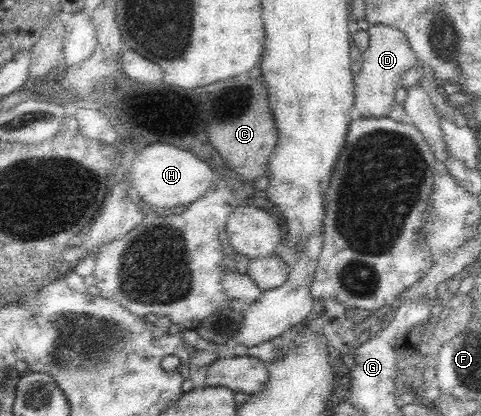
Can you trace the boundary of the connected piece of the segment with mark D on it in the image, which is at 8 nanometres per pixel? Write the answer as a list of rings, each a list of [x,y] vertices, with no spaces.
[[[377,24],[367,29],[369,33],[369,46],[362,53],[363,66],[355,80],[354,108],[359,111],[360,117],[367,119],[379,119],[388,117],[395,107],[395,89],[398,85],[404,85],[403,75],[411,67],[419,66],[416,53],[411,49],[406,35],[385,25]]]

